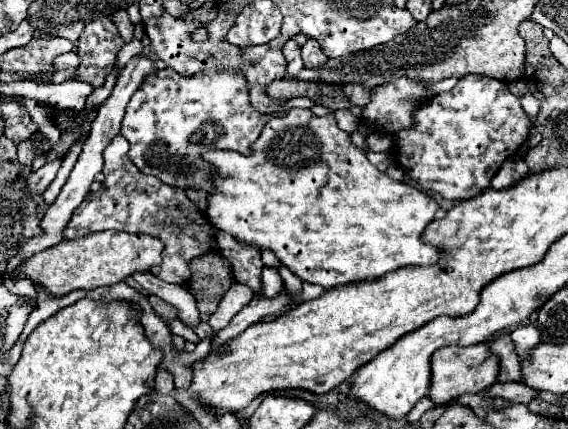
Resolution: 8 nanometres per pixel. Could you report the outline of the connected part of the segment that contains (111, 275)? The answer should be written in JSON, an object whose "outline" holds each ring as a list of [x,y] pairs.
{"outline":[[[98,231],[80,239],[62,239],[60,245],[38,251],[26,259],[16,277],[28,277],[34,283],[46,287],[52,295],[66,295],[74,289],[96,289],[104,285],[116,285],[138,271],[150,271],[162,263],[164,243],[158,237],[144,233],[122,233],[122,231]]]}

